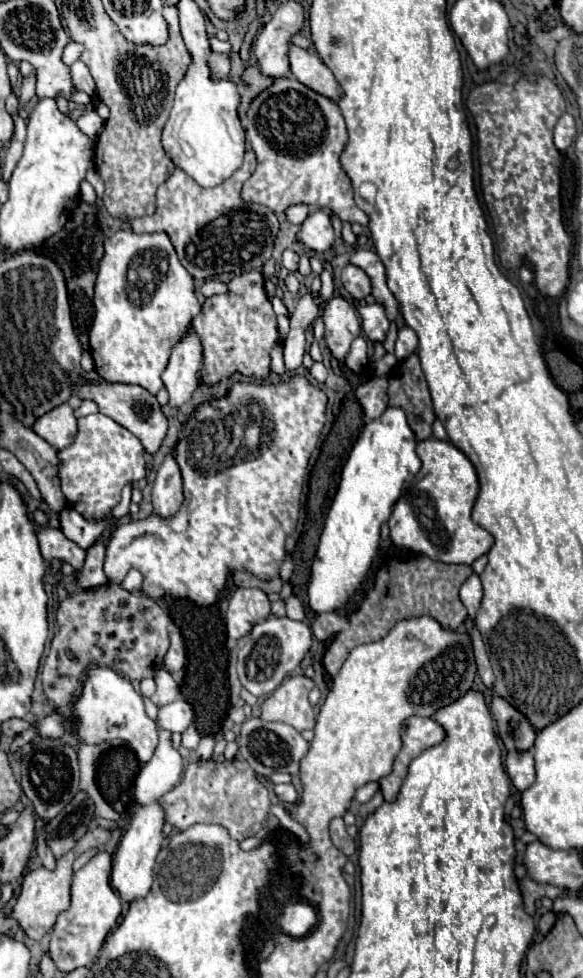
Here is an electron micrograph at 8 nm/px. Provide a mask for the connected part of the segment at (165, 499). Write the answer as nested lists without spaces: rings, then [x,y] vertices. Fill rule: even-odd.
[[[175,446],[165,456],[153,484],[153,508],[159,516],[171,516],[183,504],[183,478],[175,460]]]

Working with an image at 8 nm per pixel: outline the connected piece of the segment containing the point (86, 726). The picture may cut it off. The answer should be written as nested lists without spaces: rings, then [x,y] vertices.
[[[99,666],[89,670],[81,698],[73,706],[73,714],[79,720],[77,726],[79,740],[87,744],[99,744],[103,740],[121,738],[133,746],[133,752],[137,754],[141,764],[147,764],[153,758],[153,752],[157,748],[157,724],[145,714],[141,694],[137,694],[131,682],[125,680],[115,670]]]

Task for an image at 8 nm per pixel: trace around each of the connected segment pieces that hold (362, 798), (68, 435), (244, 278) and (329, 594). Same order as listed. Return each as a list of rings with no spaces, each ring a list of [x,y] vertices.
[[[369,782],[365,786],[363,786],[363,788],[359,790],[359,792],[356,792],[355,799],[357,800],[357,802],[364,804],[373,797],[378,788],[378,782]]]
[[[61,404],[51,412],[47,412],[45,416],[41,416],[35,422],[33,432],[37,432],[55,450],[61,450],[73,444],[77,434],[77,418],[73,416],[73,410],[69,404]]]
[[[257,270],[237,274],[227,282],[227,292],[205,300],[201,314],[191,322],[191,332],[197,332],[203,346],[203,366],[199,382],[215,386],[233,374],[265,380],[271,372],[271,350],[279,340],[277,316],[265,294],[263,274]]]
[[[389,406],[381,418],[363,426],[343,466],[341,482],[327,514],[317,556],[311,566],[313,574],[307,594],[313,612],[333,612],[335,608],[341,608],[361,586],[379,548],[381,524],[389,520],[395,502],[421,468],[415,446],[415,432],[409,428],[407,414],[399,406]]]

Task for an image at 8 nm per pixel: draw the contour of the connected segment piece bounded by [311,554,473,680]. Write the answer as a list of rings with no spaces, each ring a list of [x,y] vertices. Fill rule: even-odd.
[[[415,554],[407,560],[389,560],[387,572],[385,564],[381,564],[375,574],[375,586],[367,590],[361,606],[345,616],[345,624],[323,624],[323,618],[315,618],[311,624],[313,636],[327,644],[327,652],[323,656],[327,678],[333,680],[339,674],[339,668],[355,646],[385,638],[401,620],[431,616],[443,628],[457,632],[459,626],[467,620],[467,610],[459,598],[459,588],[471,574],[471,566],[435,562],[425,554]]]

